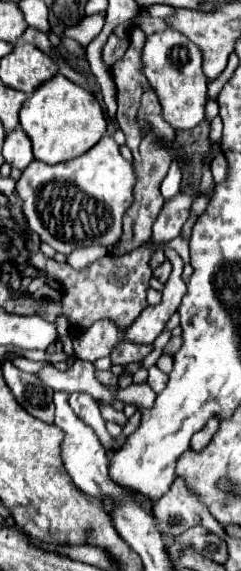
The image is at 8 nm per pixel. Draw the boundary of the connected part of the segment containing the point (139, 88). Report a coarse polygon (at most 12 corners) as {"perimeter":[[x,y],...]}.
{"perimeter":[[136,25],[112,65],[118,123],[138,183],[112,257],[142,247],[162,211],[160,183],[174,139],[142,73],[146,35]]}

